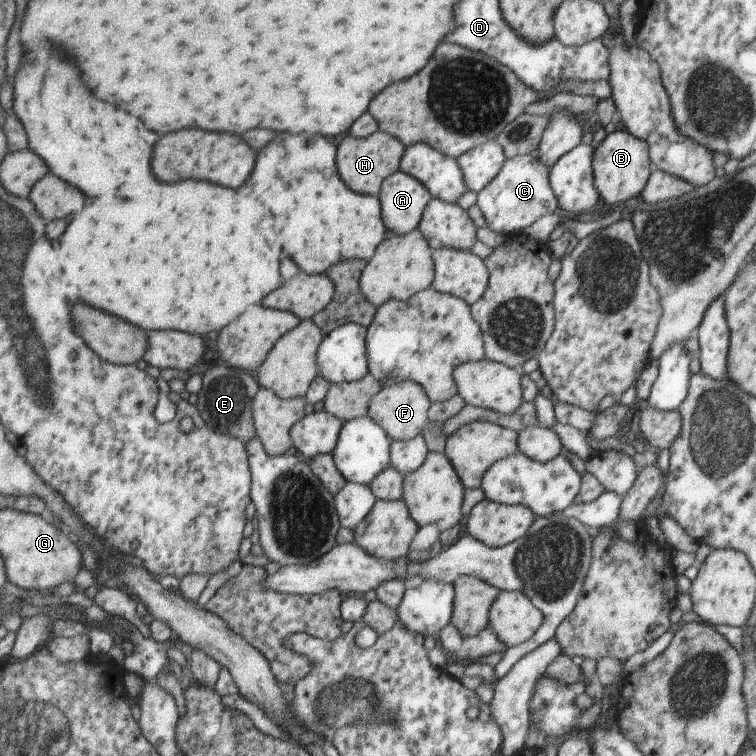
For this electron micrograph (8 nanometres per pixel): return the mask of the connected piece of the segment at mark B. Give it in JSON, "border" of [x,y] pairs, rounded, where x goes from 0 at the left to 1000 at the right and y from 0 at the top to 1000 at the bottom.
{"border":[[[807,171],[790,192],[784,210],[784,238],[788,253],[794,254],[799,275],[813,274],[813,267],[841,262],[848,249],[857,241],[858,213],[861,212],[857,189],[847,181],[823,171]]]}

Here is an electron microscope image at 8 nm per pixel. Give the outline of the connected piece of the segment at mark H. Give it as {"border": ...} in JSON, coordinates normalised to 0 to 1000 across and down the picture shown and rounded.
{"border":[[[501,172],[483,183],[455,177],[448,181],[447,188],[446,228],[450,228],[451,238],[455,238],[460,249],[467,250],[467,254],[499,261],[507,237],[528,225],[536,193],[529,185],[525,185],[525,181]]]}

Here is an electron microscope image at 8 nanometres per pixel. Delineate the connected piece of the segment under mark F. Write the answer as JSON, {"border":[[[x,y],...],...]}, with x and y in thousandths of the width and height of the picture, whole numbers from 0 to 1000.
{"border":[[[545,503],[530,504],[517,511],[504,511],[501,519],[491,525],[487,534],[485,550],[497,558],[515,579],[522,583],[545,581],[554,575],[562,558],[565,558],[566,540],[570,530],[565,529],[566,522],[557,513],[556,508]]]}

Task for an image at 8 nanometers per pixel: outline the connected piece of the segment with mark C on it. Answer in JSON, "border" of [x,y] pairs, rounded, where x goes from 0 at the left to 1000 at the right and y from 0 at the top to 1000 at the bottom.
{"border":[[[706,204],[680,206],[667,212],[660,230],[630,257],[630,274],[636,279],[643,299],[659,307],[679,307],[700,300],[718,284],[724,284],[724,259],[726,259],[726,280],[737,275],[734,255],[724,241],[724,221],[708,209]]]}

